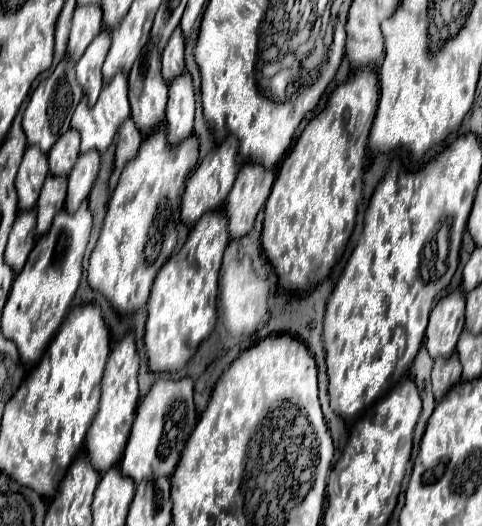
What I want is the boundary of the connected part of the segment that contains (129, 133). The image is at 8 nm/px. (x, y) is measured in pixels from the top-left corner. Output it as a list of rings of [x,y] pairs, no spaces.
[[[128,118],[128,122],[124,122],[118,130],[118,146],[116,146],[116,172],[114,176],[110,178],[110,190],[114,190],[116,182],[118,182],[118,176],[124,168],[124,164],[128,160],[132,160],[140,148],[140,142],[142,142],[142,134],[140,130],[134,126],[132,118]]]

